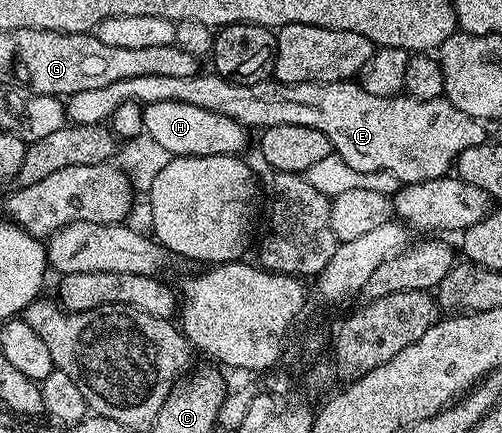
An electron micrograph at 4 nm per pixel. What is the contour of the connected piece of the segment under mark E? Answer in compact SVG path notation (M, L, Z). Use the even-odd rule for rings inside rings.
M198 73L191 77L131 77L127 81L115 81L115 85L103 85L103 89L87 89L83 93L68 96L65 103L65 114L70 124L78 127L104 124L115 109L124 103L146 105L151 102L177 101L211 110L215 114L225 115L239 122L246 129L264 129L271 125L307 125L307 129L319 129L327 141L331 141L333 150L351 165L351 169L360 171L362 176L369 177L372 171L386 171L394 175L398 184L422 183L428 179L439 179L448 176L454 170L459 153L471 149L471 145L486 142L486 124L475 117L467 117L461 109L455 109L448 99L442 97L429 101L410 99L402 93L391 97L375 97L367 93L360 82L344 83L278 83L272 78L260 79L258 83L232 83L222 79L216 73Z

